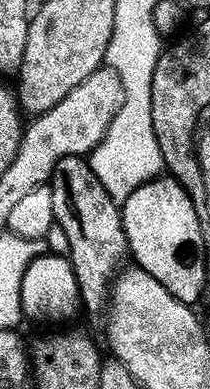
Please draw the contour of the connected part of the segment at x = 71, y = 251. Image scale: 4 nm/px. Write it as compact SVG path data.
M86 156L59 157L51 172L49 184L53 195L55 223L65 231L68 239L66 256L77 279L79 300L84 310L87 308L89 312L95 313L99 308L104 308L112 280L124 264L123 256L126 258L129 253L123 230L123 214L109 191L101 187L101 179L97 179Z

